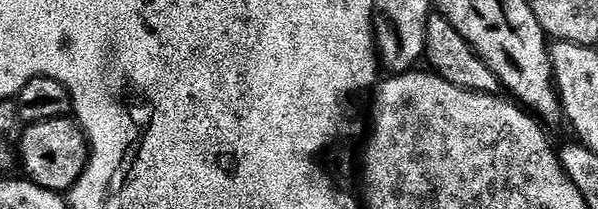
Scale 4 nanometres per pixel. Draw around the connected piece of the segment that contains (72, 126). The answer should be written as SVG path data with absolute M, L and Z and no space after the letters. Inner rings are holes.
M74 117L50 118L30 123L17 141L17 158L22 173L41 188L69 192L85 172L89 147L87 136Z

